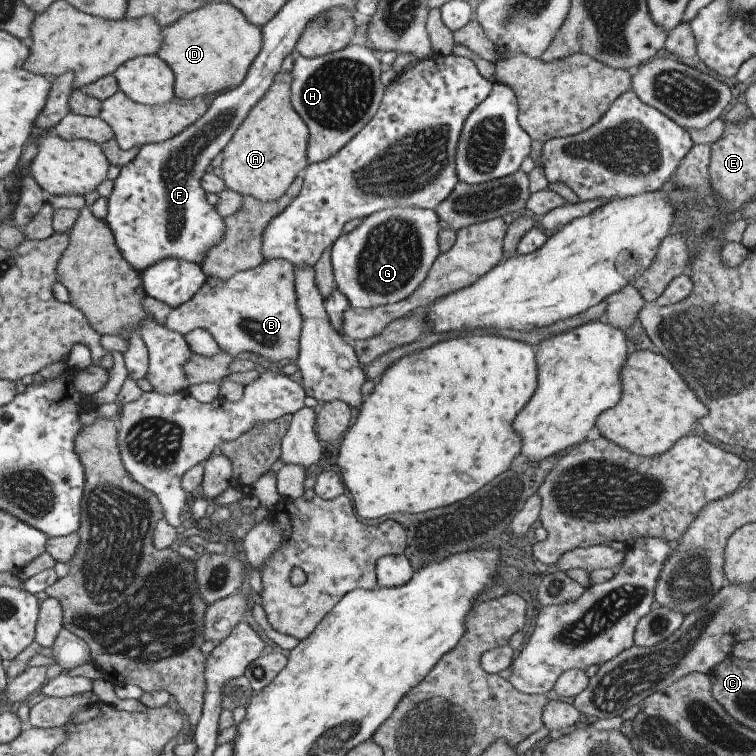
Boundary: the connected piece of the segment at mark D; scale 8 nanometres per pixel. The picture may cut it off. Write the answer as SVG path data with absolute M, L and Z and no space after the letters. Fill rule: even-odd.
M209 2L184 14L179 20L162 28L162 41L157 55L170 69L174 78L172 91L177 100L196 100L224 87L236 87L247 72L261 44L260 27L253 26L229 3Z

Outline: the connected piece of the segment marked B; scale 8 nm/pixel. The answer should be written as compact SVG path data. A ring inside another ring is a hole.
M282 258L262 260L255 268L239 271L226 279L211 277L187 302L171 309L165 317L164 327L187 334L193 329L206 329L217 343L221 353L230 357L239 352L251 352L259 362L276 362L279 365L294 363L299 358L300 320L294 296L292 264Z

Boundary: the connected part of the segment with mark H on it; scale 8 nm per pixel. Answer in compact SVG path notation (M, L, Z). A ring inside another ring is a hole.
M347 45L334 53L305 58L298 55L292 62L290 93L292 107L308 130L306 164L327 160L335 154L375 114L379 106L383 84L379 81L379 61L363 45Z

